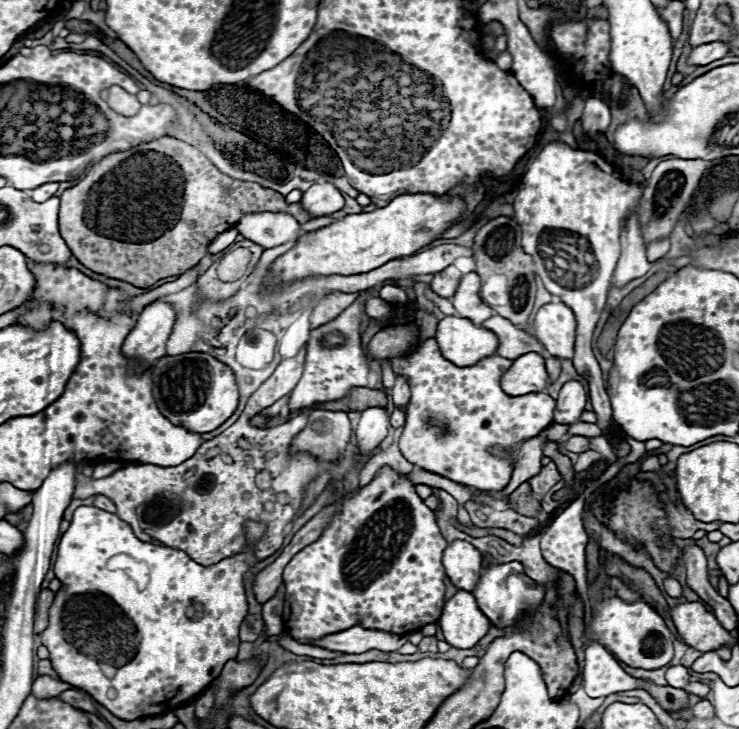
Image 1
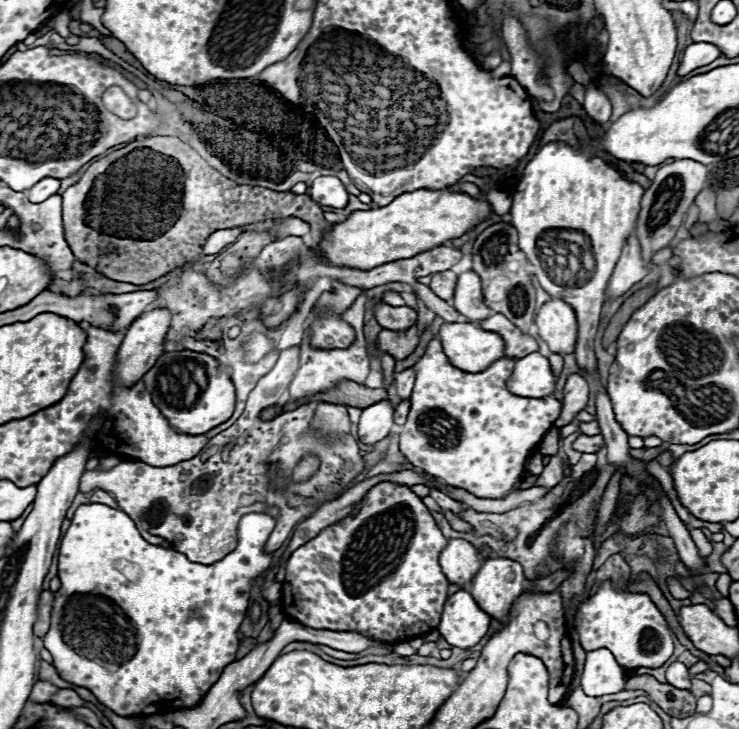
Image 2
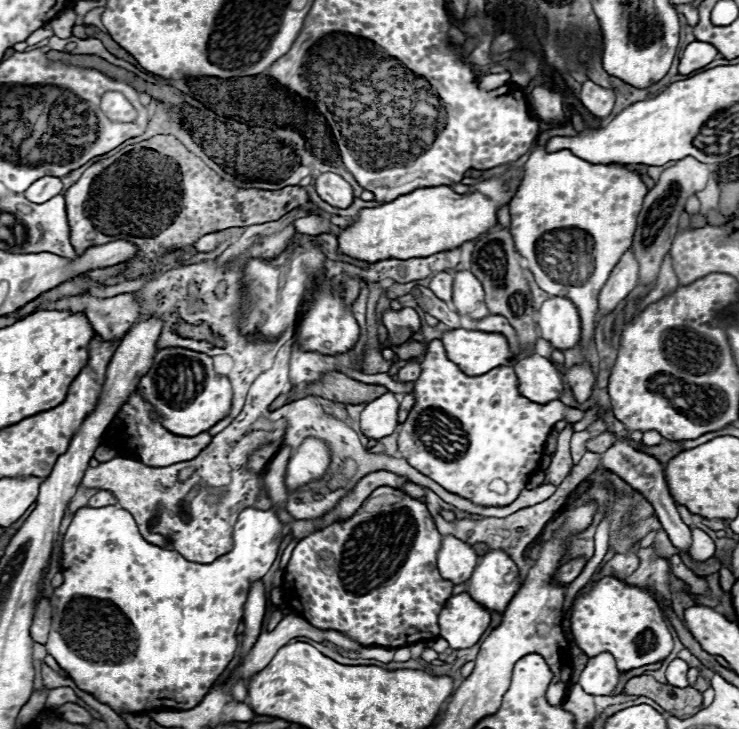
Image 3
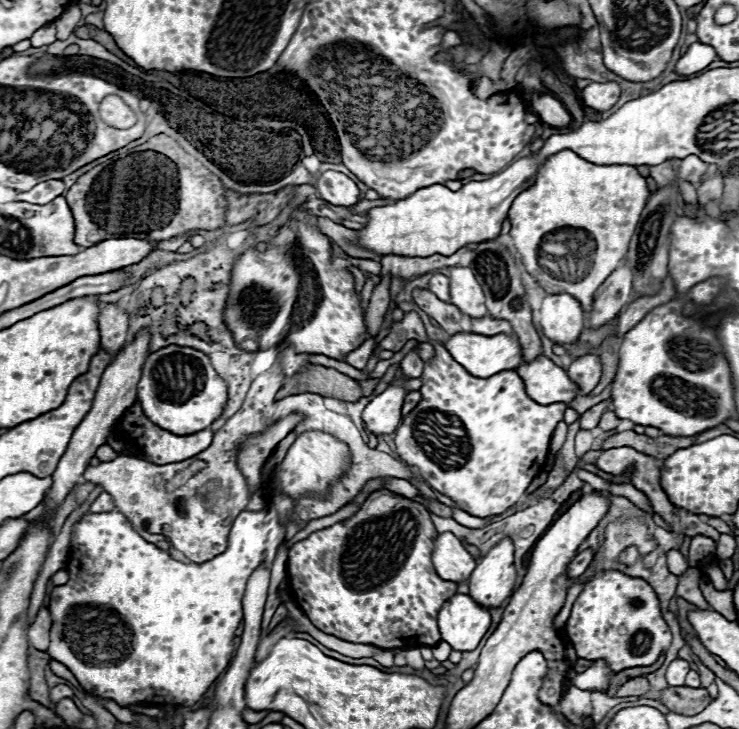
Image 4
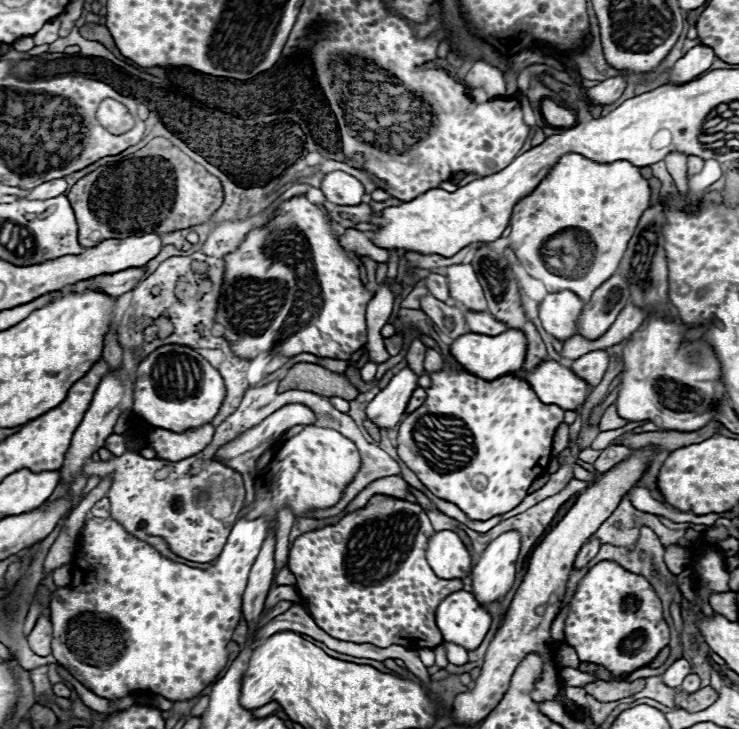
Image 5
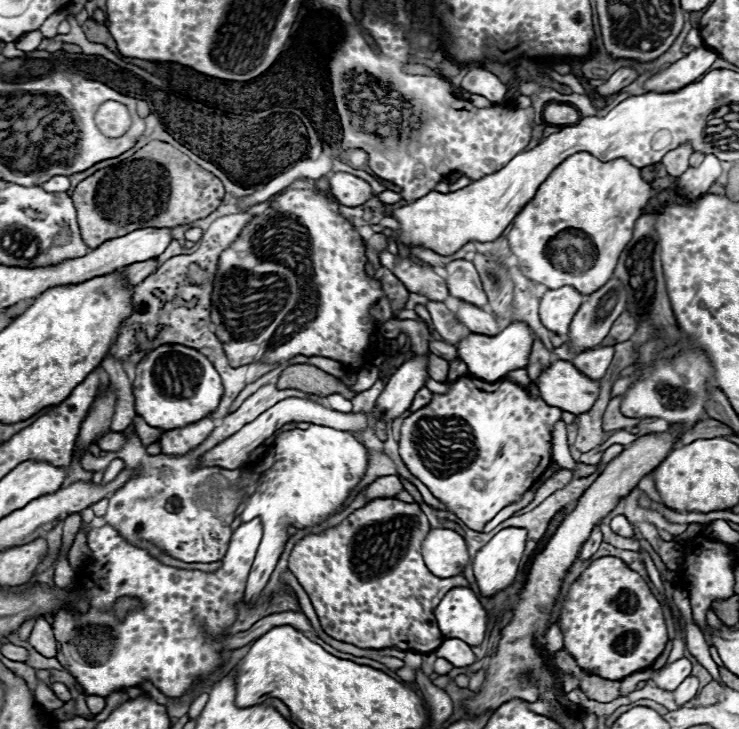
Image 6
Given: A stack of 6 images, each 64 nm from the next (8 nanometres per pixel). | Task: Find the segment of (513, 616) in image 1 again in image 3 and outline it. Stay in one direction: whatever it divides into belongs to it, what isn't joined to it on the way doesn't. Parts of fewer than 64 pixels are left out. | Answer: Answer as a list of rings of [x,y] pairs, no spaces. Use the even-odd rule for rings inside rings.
[[[488,552],[482,562],[474,568],[472,578],[468,580],[468,594],[476,598],[476,602],[480,602],[484,608],[504,612],[522,584],[519,576],[510,580],[509,571],[518,574],[517,566],[508,556],[508,552]],[[574,558],[574,560],[570,560],[570,562],[566,562],[564,566],[560,566],[560,570],[558,570],[558,574],[556,574],[556,580],[562,584],[570,584],[580,572],[582,572],[582,568],[586,566],[586,560],[584,558]]]

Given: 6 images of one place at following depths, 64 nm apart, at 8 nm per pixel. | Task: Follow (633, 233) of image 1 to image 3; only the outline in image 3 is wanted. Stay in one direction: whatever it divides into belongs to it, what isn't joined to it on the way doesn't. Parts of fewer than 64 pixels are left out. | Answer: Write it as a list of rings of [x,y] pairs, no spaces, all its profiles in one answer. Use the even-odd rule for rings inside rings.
[[[632,250],[624,252],[616,268],[612,270],[608,282],[602,286],[598,294],[598,318],[610,314],[636,286],[638,282],[638,264]]]

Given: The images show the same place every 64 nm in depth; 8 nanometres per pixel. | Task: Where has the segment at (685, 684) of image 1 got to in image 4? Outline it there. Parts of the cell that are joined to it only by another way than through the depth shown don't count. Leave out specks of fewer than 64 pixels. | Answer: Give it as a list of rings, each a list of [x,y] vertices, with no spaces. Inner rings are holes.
[[[674,660],[666,670],[666,680],[670,686],[684,686],[684,678],[690,672],[690,664],[686,660]]]

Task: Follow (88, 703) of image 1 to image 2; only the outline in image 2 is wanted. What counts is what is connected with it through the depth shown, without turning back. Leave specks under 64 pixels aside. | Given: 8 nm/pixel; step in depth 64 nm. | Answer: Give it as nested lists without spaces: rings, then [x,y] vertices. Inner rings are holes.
[[[70,688],[58,690],[58,692],[52,696],[50,702],[52,702],[52,704],[58,704],[58,706],[64,706],[64,708],[70,708],[70,706],[84,706],[84,700],[82,700],[74,690],[70,690]]]

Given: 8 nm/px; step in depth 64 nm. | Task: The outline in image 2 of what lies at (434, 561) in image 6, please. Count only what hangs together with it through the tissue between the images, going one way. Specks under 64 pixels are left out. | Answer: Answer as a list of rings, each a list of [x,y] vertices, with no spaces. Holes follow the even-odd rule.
[[[450,538],[440,554],[440,566],[452,584],[468,584],[480,568],[478,550],[460,538]]]

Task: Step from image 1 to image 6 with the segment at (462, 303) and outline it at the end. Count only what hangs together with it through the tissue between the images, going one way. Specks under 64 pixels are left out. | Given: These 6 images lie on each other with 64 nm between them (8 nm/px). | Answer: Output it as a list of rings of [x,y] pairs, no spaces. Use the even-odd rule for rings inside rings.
[[[452,260],[450,264],[446,264],[446,282],[448,282],[448,290],[452,296],[474,304],[474,306],[486,306],[486,294],[482,290],[482,282],[480,276],[476,272],[476,268],[472,266],[472,262],[468,260]]]

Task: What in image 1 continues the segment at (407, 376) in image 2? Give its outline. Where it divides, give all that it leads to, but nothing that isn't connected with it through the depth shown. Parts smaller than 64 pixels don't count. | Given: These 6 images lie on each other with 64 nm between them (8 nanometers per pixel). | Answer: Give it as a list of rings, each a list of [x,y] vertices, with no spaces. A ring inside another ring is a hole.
[[[396,376],[396,384],[392,388],[392,398],[396,406],[406,406],[410,400],[410,382],[404,376]]]

